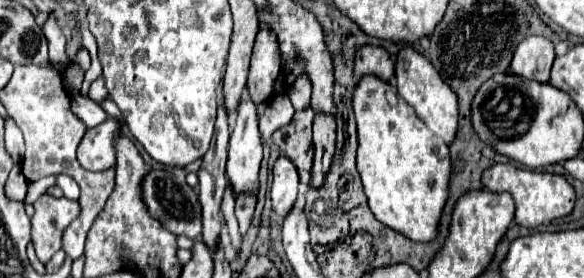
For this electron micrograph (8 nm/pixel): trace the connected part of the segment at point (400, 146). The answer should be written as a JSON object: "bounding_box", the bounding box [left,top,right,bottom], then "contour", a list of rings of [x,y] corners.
{"bounding_box":[352,75,448,241],"contour":[[[376,75],[360,79],[352,93],[352,107],[358,125],[356,167],[374,217],[412,241],[434,239],[448,197],[448,145],[418,119],[392,83]]]}

